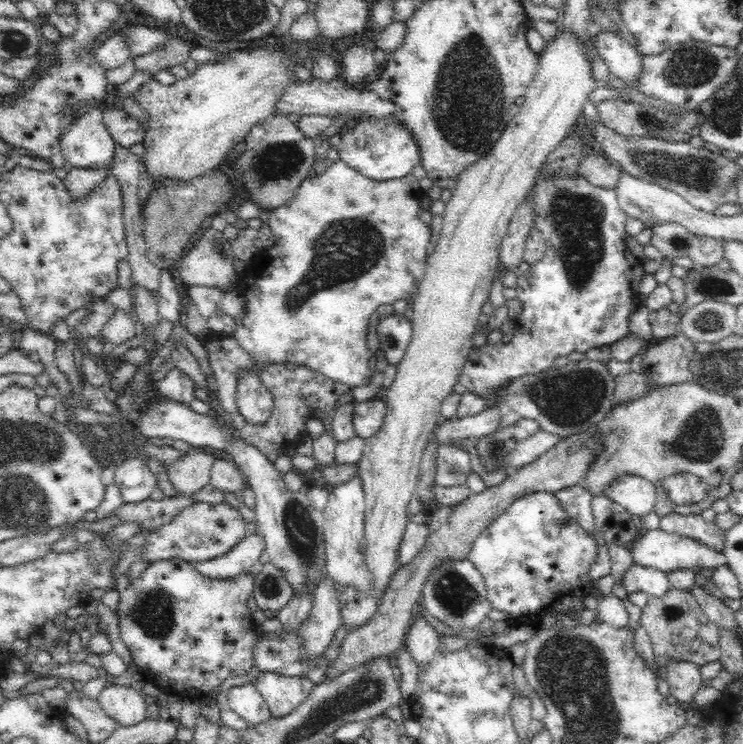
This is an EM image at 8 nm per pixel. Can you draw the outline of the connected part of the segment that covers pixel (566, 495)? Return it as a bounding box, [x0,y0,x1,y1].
[556,485,599,538]

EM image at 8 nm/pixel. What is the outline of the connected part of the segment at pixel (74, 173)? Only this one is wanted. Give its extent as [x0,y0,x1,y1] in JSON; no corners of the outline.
[62,168,110,202]

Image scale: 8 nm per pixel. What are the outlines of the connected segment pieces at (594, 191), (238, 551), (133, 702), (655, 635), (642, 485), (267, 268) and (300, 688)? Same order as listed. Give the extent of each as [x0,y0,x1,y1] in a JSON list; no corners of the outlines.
[[459,174,647,406],[190,531,265,580],[96,684,148,726],[639,587,721,677],[604,476,656,521],[232,160,431,389],[254,671,317,717]]

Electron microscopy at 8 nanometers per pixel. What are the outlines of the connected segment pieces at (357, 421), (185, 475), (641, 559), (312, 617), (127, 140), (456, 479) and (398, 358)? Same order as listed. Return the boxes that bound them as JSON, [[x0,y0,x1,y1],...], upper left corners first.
[[351,396,386,439],[167,448,216,495],[629,528,725,573],[297,576,342,657],[103,109,144,149],[436,443,471,487],[377,314,412,366]]

